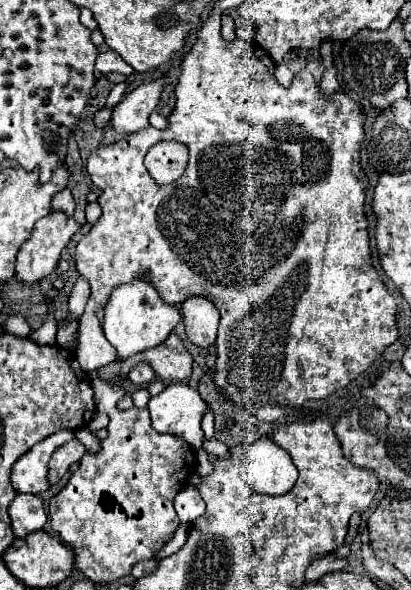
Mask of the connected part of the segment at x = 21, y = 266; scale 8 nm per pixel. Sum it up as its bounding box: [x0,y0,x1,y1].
[16,212,78,284]

